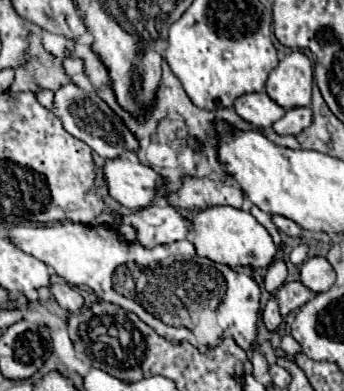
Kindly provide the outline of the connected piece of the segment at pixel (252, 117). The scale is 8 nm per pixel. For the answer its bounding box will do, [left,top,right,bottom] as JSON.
[234,92,286,130]

